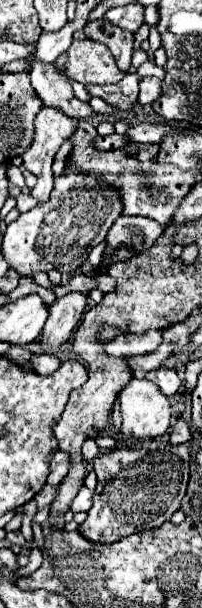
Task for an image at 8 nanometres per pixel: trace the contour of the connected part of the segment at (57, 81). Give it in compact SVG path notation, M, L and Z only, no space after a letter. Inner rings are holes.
M35 61L29 75L31 75L33 89L43 99L43 103L61 109L67 117L75 117L75 119L89 119L97 115L89 103L83 103L73 97L69 79L61 75L53 63L47 65Z

